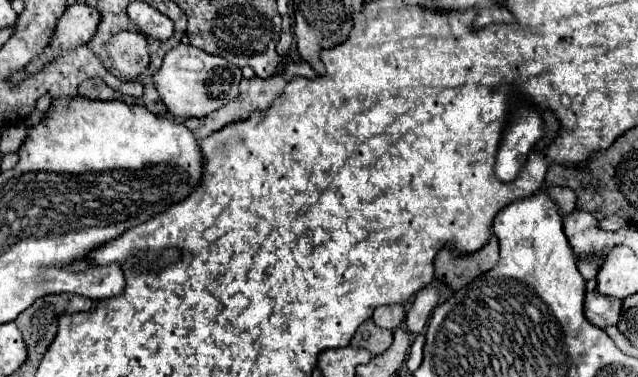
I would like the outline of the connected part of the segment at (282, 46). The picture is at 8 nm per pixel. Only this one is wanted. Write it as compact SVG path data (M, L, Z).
M283 16L281 38L279 38L279 42L277 42L277 52L279 52L281 56L287 54L289 46L291 46L291 40L293 40L293 36L291 36L291 20L289 20L289 16Z

